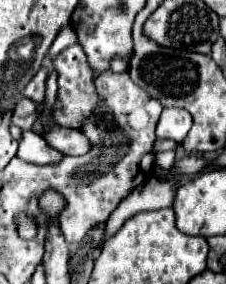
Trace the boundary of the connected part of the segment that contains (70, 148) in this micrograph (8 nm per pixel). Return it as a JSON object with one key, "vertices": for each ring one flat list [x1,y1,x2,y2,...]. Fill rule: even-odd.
{"vertices":[[52,72,48,78,48,88,46,88,46,100,42,104,42,114,40,114,40,124,44,128,42,138,56,150,60,150,62,154,70,154,70,156,80,156,86,154,88,148,88,140,84,138,82,132,78,132,76,128,60,128,52,122,52,108,56,102,56,74]]}

